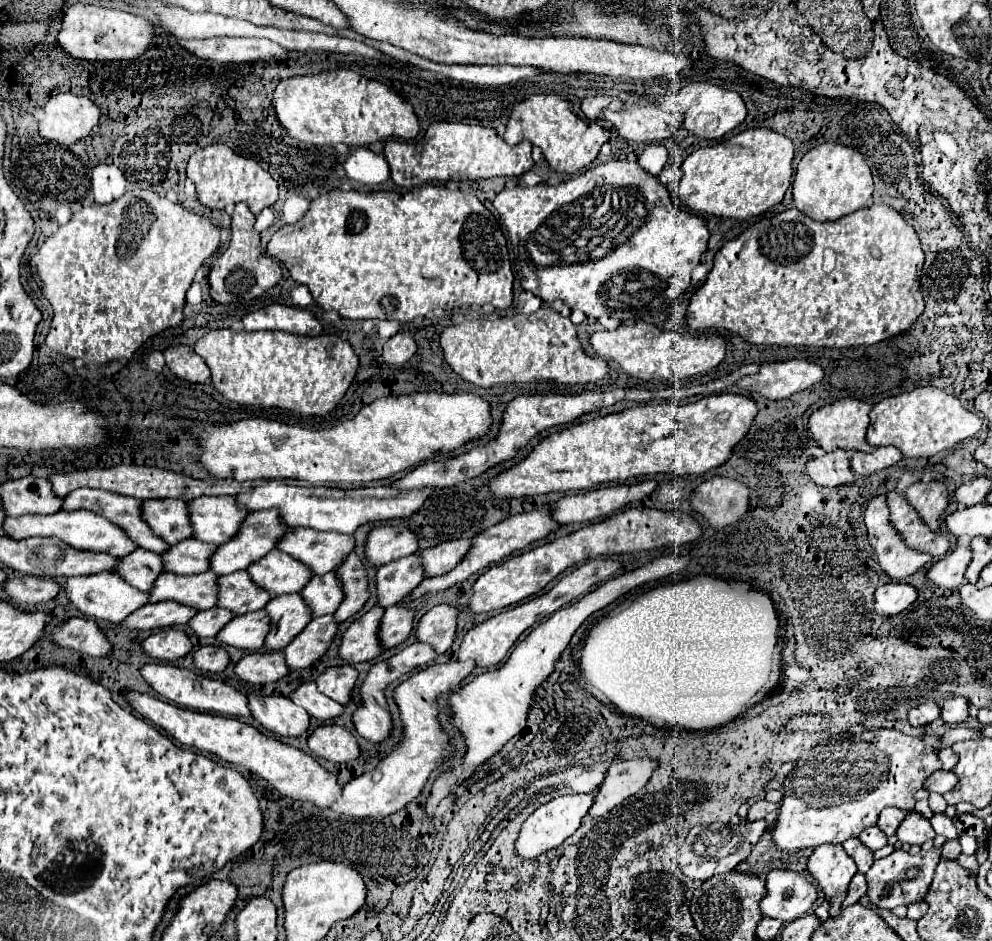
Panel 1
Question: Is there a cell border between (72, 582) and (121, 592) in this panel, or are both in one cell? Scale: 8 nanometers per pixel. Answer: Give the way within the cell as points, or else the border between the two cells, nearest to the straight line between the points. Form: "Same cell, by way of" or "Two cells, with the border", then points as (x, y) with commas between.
Same cell, by way of (96, 584)

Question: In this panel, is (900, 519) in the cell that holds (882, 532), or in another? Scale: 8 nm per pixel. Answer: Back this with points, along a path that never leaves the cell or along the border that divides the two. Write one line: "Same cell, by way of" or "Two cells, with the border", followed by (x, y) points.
Two cells, with the border (885, 493), (886, 504), (889, 510), (889, 521), (897, 530), (905, 545), (915, 551), (931, 555), (935, 561)

